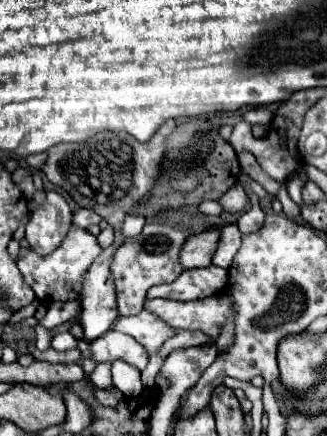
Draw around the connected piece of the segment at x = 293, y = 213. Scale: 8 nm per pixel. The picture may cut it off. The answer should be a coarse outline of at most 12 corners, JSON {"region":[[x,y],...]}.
{"region":[[285,187],[277,199],[283,205],[283,213],[299,221],[301,209],[291,201]]}

